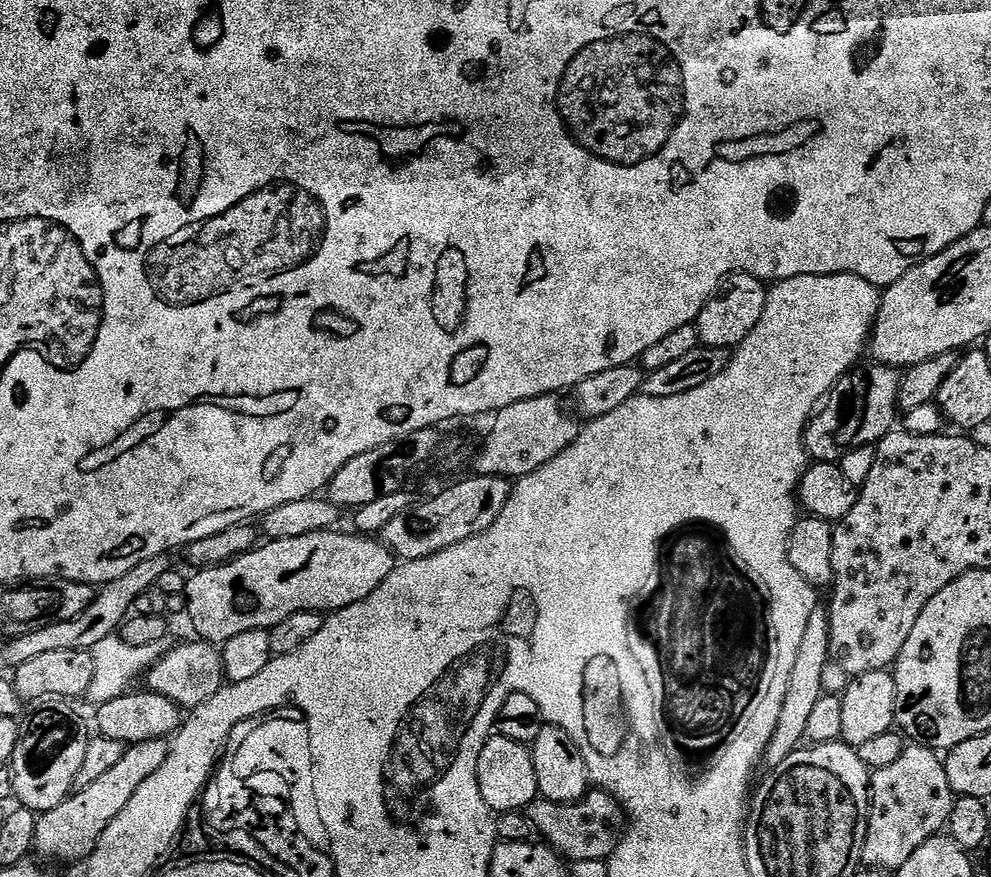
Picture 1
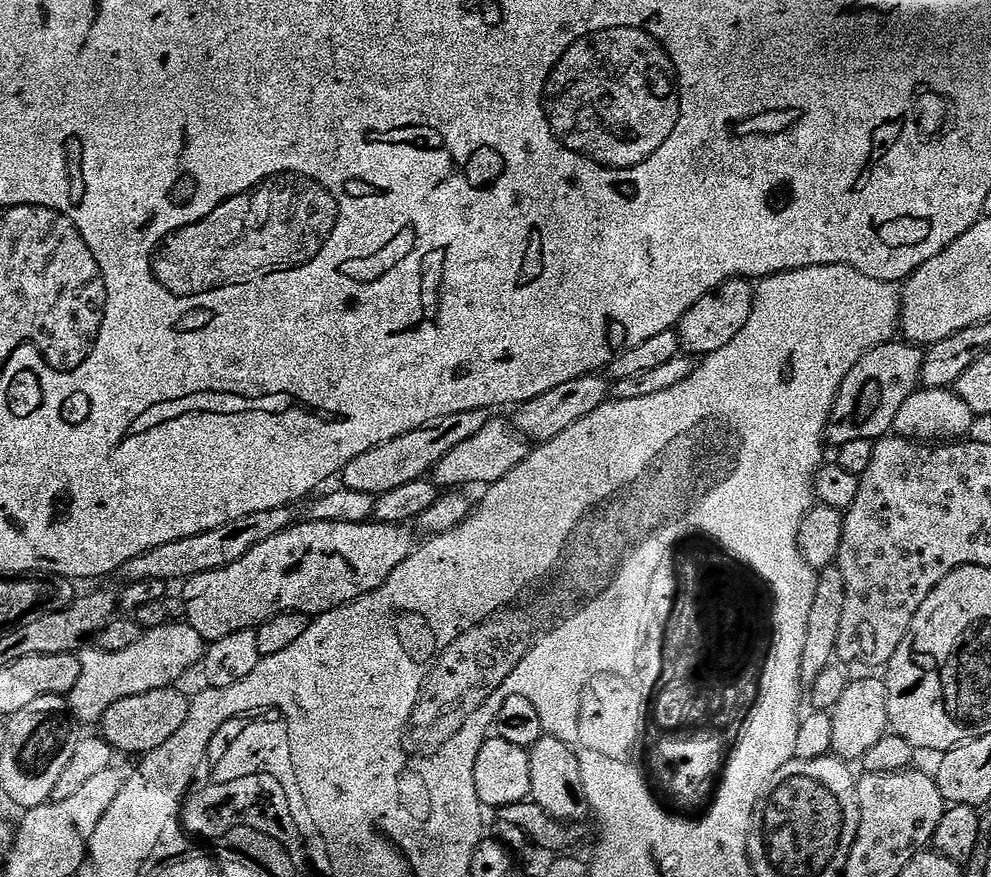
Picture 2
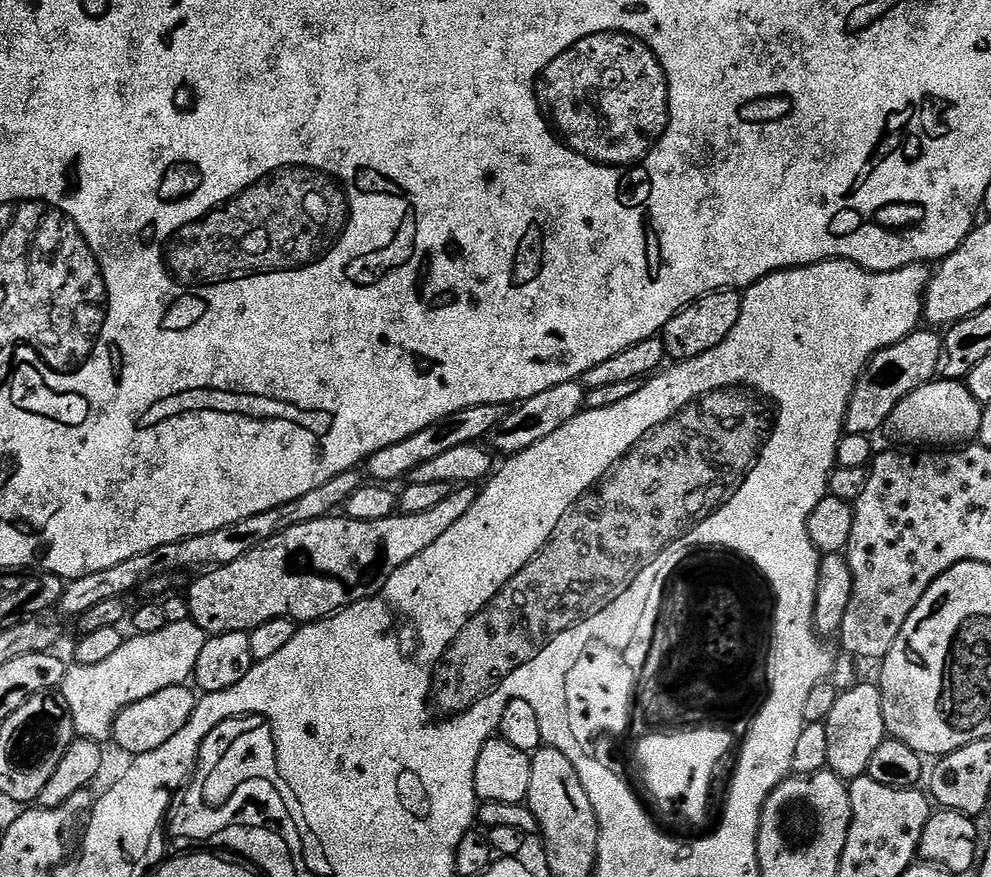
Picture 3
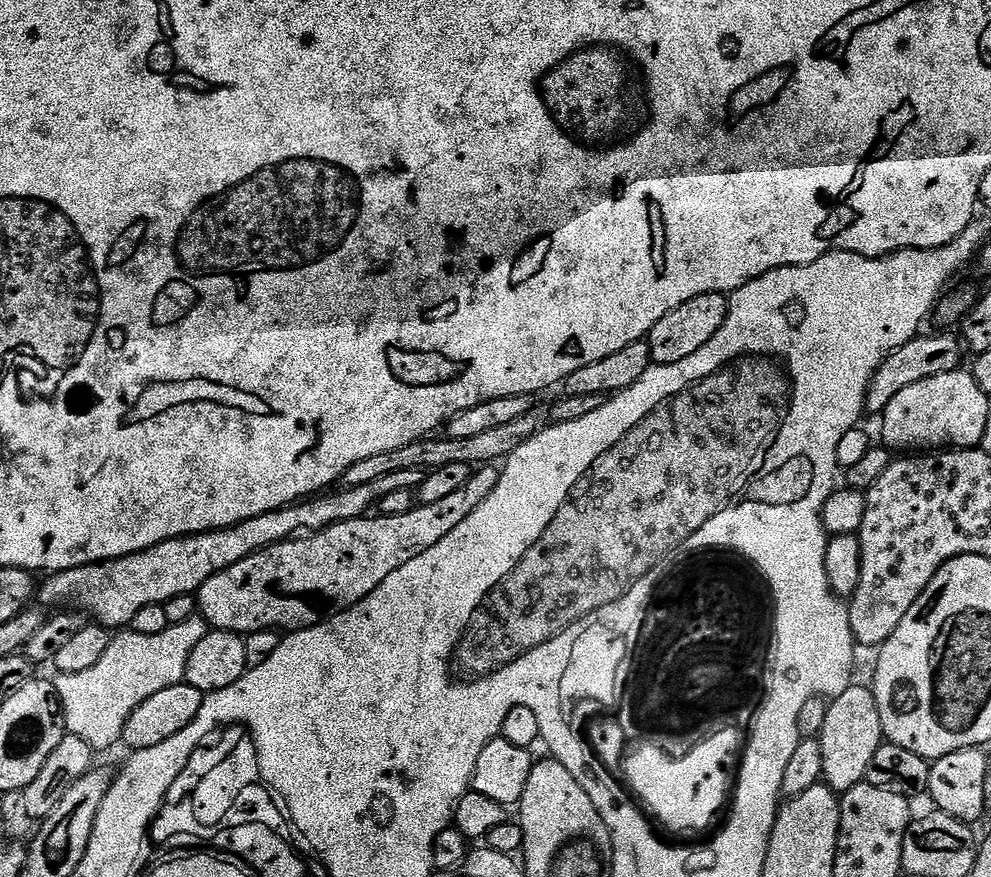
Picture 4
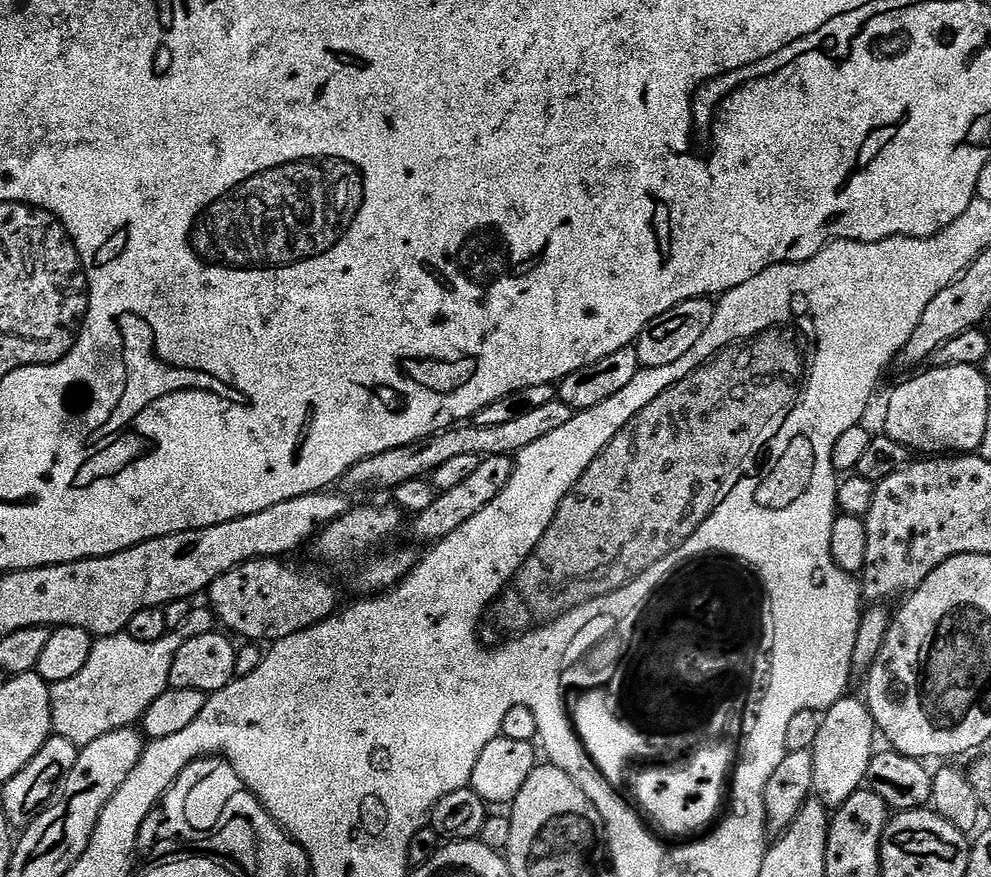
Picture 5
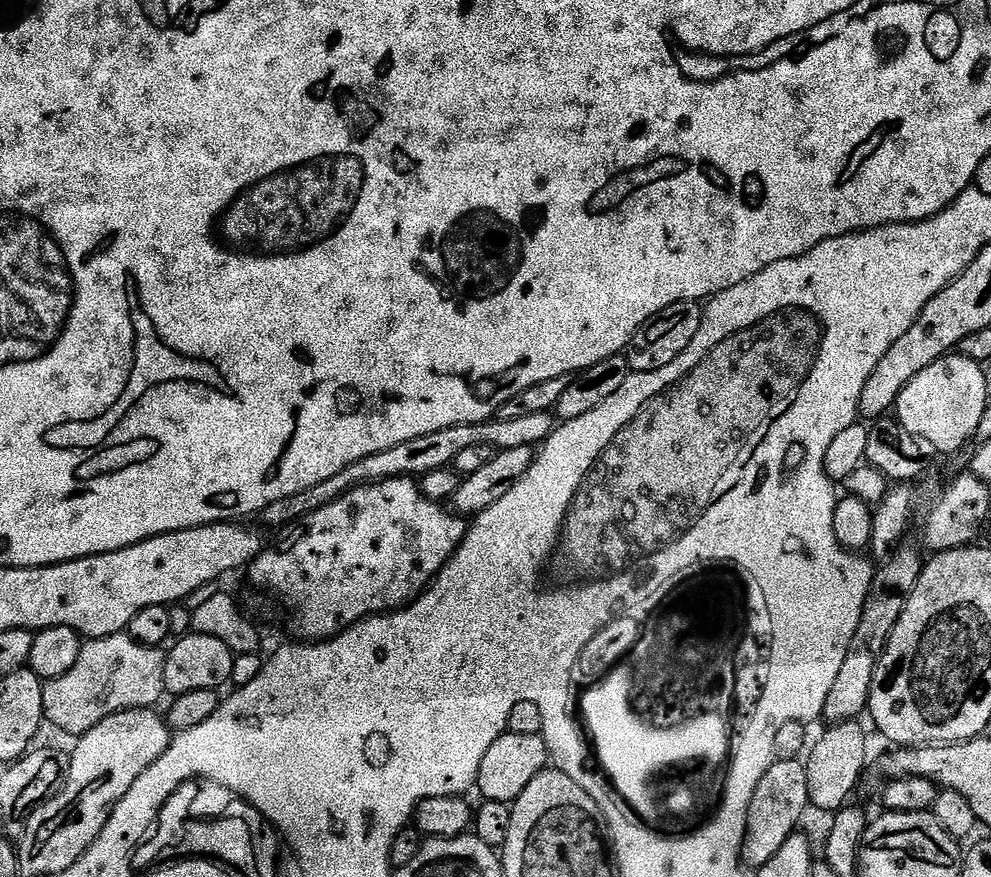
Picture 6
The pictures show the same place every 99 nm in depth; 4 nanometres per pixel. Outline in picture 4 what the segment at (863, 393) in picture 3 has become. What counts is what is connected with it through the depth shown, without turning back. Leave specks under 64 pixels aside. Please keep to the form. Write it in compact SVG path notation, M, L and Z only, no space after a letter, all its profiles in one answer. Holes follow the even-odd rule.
M940 330L937 336L924 336L918 334L910 342L906 342L906 346L902 346L898 350L894 350L894 354L890 354L882 362L880 369L874 374L874 378L868 387L868 403L866 405L869 413L884 413L887 404L900 390L905 390L908 386L913 386L916 382L922 382L934 375L946 374L948 371L959 369L964 363L966 357L966 349L959 335L953 334L951 331Z

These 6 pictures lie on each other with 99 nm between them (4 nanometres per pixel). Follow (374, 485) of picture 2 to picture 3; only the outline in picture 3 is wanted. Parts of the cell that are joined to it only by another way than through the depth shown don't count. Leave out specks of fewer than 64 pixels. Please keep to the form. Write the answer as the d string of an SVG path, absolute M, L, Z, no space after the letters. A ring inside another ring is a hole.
M483 404L470 406L466 410L458 410L458 414L450 414L434 426L426 426L426 430L418 430L418 434L410 434L410 438L402 438L402 442L394 442L394 446L386 446L386 450L378 450L367 457L367 479L388 486L391 480L403 481L414 466L422 466L422 462L430 462L430 458L438 458L438 454L446 454L446 450L454 450L454 446L466 446L483 441L488 431L506 414L503 404Z

